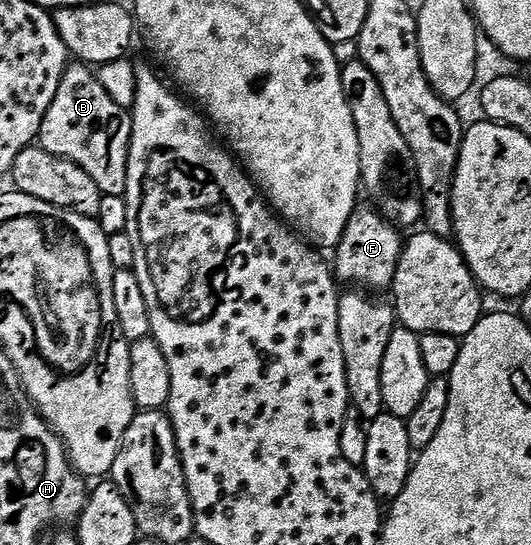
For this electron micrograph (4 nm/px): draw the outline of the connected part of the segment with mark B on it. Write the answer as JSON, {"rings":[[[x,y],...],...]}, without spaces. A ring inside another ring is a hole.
{"rings":[[[82,62],[68,63],[65,74],[61,78],[61,86],[57,86],[57,98],[53,98],[53,106],[49,106],[49,114],[45,114],[45,122],[41,122],[37,144],[38,147],[44,148],[49,154],[57,154],[61,158],[65,158],[69,162],[81,166],[81,170],[85,170],[85,174],[89,174],[89,178],[93,178],[93,182],[97,182],[99,191],[104,196],[115,195],[126,197],[127,163],[129,162],[129,146],[131,145],[131,113],[128,109],[117,106],[117,102],[113,102],[113,98],[109,98],[109,90],[105,90],[105,86],[101,86],[98,75],[88,65]]]}

